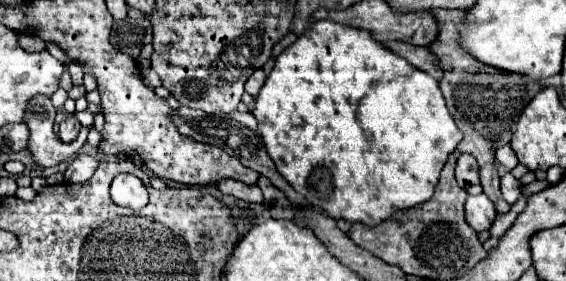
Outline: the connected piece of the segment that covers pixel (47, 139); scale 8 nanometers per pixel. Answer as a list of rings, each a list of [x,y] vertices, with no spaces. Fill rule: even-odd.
[[[38,95],[30,99],[28,113],[26,113],[26,125],[30,127],[30,143],[28,151],[32,153],[32,159],[40,167],[52,167],[62,163],[64,159],[78,153],[78,149],[86,143],[88,129],[80,131],[80,137],[74,143],[64,143],[54,133],[54,115],[56,109],[50,101],[50,97]]]

